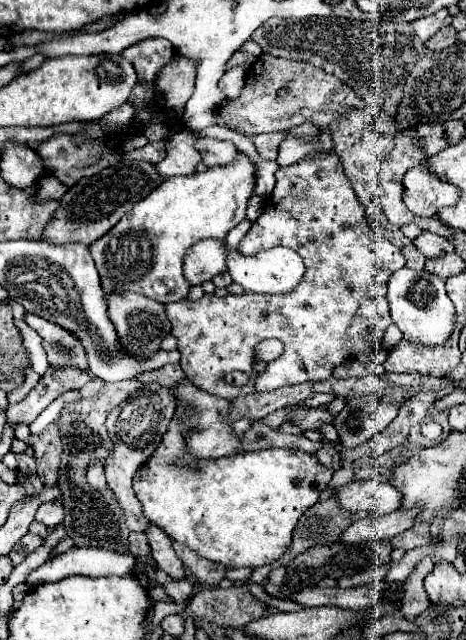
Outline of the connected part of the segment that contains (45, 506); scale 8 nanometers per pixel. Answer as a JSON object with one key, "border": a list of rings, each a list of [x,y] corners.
{"border":[[[58,501],[42,503],[38,507],[38,511],[36,511],[36,521],[38,523],[44,523],[46,527],[54,527],[62,519],[64,519],[64,509],[62,509],[62,503],[58,503]]]}

